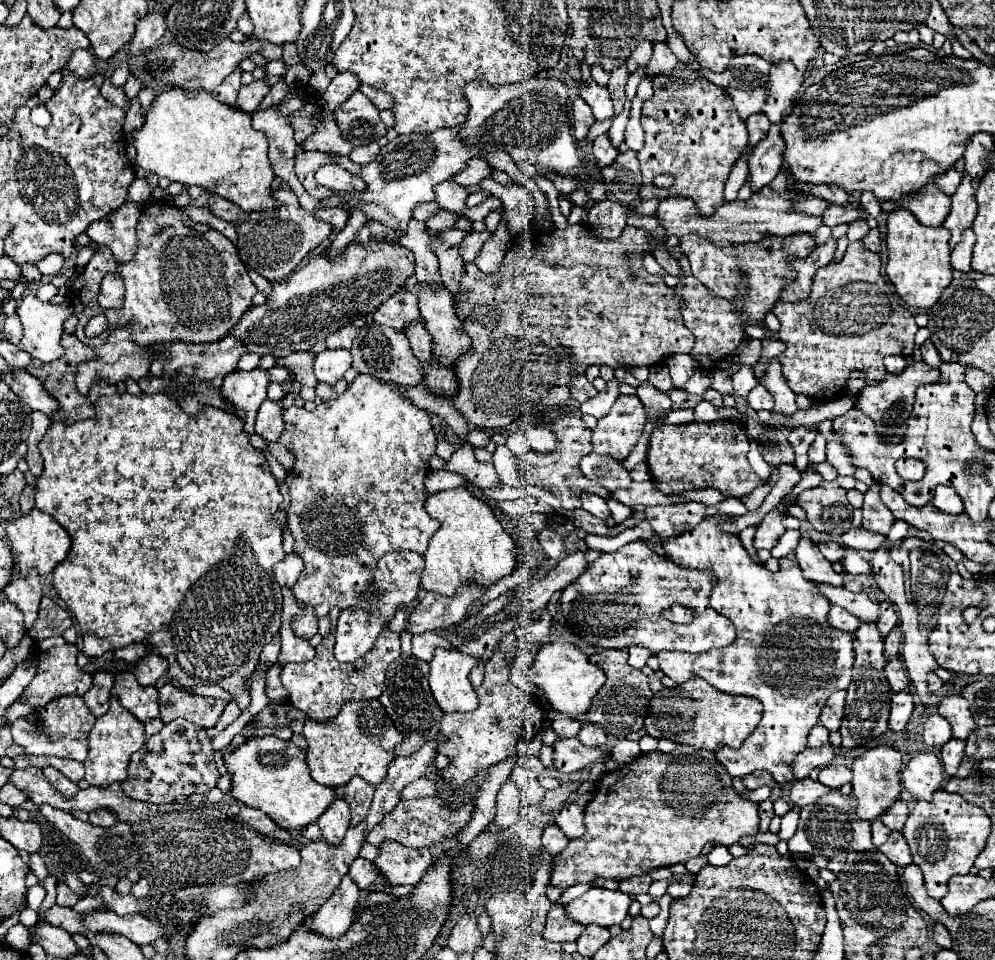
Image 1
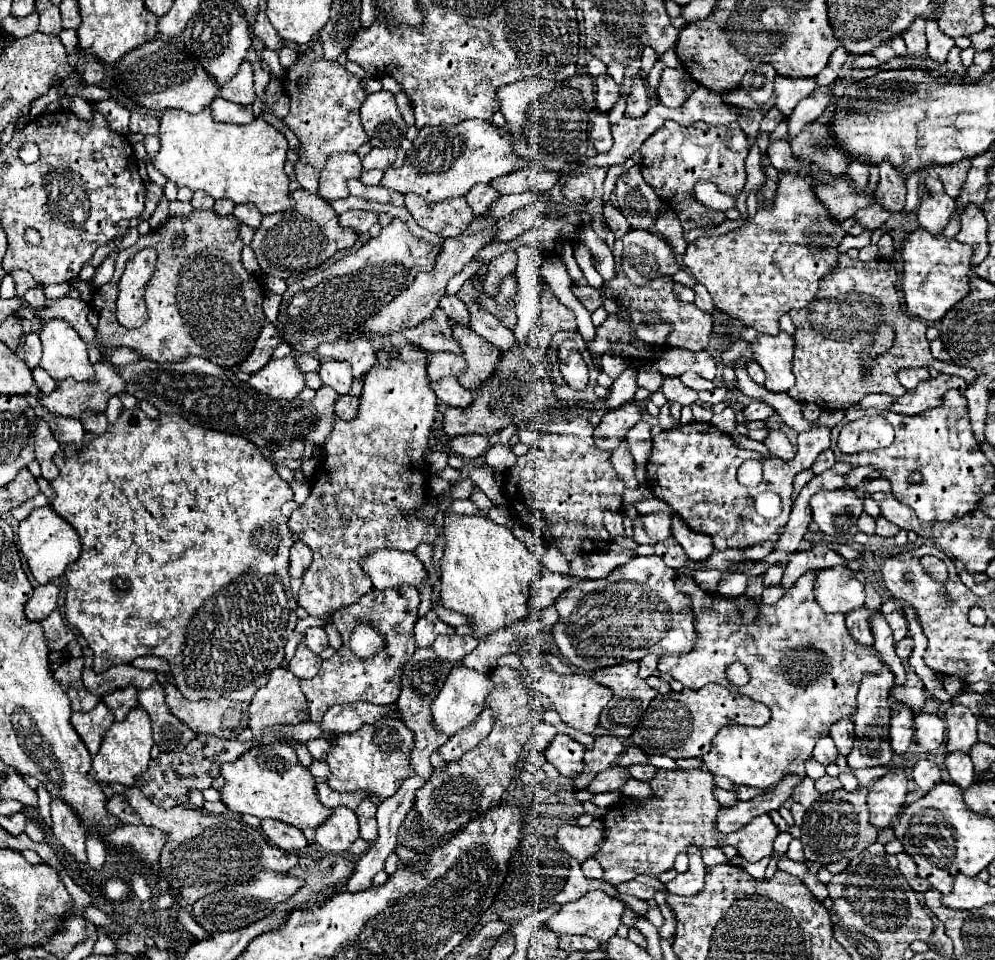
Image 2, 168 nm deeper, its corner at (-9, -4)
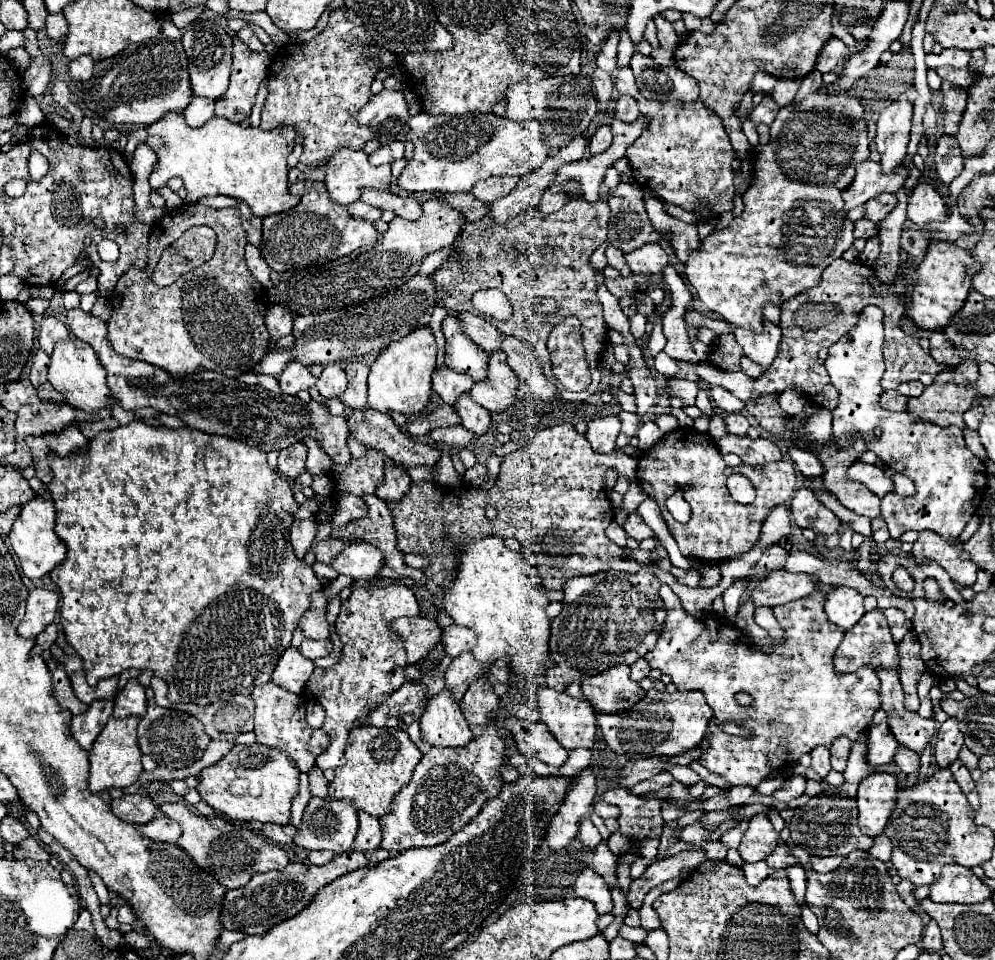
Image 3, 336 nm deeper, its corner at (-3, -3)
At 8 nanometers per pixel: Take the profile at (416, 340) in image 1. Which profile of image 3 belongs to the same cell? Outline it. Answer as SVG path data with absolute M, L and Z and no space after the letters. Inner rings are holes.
M437 366L431 378L433 378L433 390L447 404L453 404L459 394L469 392L469 388L473 386L473 380L467 374L459 374L447 366Z

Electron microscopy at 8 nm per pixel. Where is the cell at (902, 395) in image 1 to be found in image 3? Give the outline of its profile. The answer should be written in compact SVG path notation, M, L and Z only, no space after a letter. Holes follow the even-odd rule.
M963 360L955 370L943 370L935 376L937 382L927 386L921 396L909 398L907 412L917 416L917 418L935 422L939 426L951 426L953 424L953 426L965 428L963 412L967 412L971 408L971 402L977 398L977 392L973 388L969 388L969 386L973 386L975 378L977 378L977 362L973 362L973 360Z

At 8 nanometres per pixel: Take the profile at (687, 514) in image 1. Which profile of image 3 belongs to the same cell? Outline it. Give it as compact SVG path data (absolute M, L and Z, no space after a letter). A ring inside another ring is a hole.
M639 512L629 514L623 530L625 530L631 538L635 538L635 540L643 540L643 538L653 538L653 536L655 536L655 532L645 524L645 520L641 518Z

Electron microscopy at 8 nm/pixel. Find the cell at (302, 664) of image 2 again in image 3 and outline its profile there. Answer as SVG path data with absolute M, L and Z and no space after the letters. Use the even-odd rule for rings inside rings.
M289 646L283 654L281 660L277 662L277 668L273 672L273 682L275 684L283 684L283 688L287 688L289 692L301 694L303 686L307 684L309 676L313 674L313 662L309 658L305 658L299 648Z

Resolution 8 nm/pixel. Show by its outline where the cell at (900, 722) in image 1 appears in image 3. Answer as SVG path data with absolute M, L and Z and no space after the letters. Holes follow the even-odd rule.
M877 710L871 724L869 724L869 764L881 766L889 764L899 748L899 742L895 740L889 724L887 724L887 712Z

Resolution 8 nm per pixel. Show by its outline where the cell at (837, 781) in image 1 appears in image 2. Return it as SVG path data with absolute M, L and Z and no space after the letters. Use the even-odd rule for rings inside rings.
M821 777L815 781L815 787L819 787L819 793L831 793L831 791L837 791L841 787L841 781L837 777Z

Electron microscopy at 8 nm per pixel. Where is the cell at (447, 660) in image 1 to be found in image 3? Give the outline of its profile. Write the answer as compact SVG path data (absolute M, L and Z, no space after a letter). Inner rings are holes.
M447 688L429 700L419 724L423 740L433 746L459 748L469 744L473 738L461 704L451 696L451 690Z

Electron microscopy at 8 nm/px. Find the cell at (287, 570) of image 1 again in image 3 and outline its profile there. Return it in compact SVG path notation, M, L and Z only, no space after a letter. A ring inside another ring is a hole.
M295 520L293 522L293 526L291 526L291 544L293 544L293 550L295 550L299 560L303 560L303 556L311 548L315 532L317 532L317 522L315 520Z

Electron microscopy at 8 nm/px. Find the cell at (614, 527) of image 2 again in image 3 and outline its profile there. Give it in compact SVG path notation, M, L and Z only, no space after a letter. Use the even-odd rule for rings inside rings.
M611 522L611 526L607 528L607 532L605 532L607 536L609 536L609 540L611 542L615 542L617 546L625 546L625 540L627 540L627 534L625 534L625 530L623 528L619 528L615 522Z

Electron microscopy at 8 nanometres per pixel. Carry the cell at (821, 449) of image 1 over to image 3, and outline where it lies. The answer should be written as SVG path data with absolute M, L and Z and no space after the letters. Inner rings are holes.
M793 446L793 448L789 448L789 456L797 464L797 468L803 476L811 478L811 476L821 476L823 474L823 464L821 464L821 460L815 452L801 450L801 448Z

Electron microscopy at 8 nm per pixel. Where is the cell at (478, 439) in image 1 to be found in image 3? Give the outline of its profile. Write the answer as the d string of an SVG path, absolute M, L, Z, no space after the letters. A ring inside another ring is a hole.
M447 426L447 428L435 428L429 434L437 444L445 444L449 448L467 448L473 444L475 434L465 430L463 426Z

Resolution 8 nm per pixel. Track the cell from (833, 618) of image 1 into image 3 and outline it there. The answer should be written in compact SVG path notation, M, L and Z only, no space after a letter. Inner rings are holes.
M881 610L865 612L861 616L861 620L849 632L845 632L843 642L839 644L839 648L835 652L835 670L837 672L855 672L861 666L873 666L873 668L891 666L891 668L897 668L897 646L891 638L889 624L887 624Z

